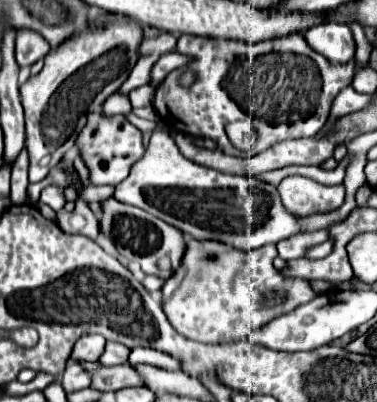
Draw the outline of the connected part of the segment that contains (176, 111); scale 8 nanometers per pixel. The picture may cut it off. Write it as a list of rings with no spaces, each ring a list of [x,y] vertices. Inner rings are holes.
[[[298,33],[256,45],[246,41],[180,35],[176,51],[194,57],[188,67],[196,73],[196,79],[190,87],[184,87],[180,85],[182,69],[172,71],[160,87],[156,87],[154,109],[170,129],[212,139],[224,153],[234,157],[248,155],[246,151],[230,147],[226,141],[224,127],[228,121],[248,117],[258,131],[258,143],[250,155],[260,153],[284,139],[312,137],[328,121],[330,107],[338,91],[354,77],[354,63],[330,63],[310,49],[306,39]]]

